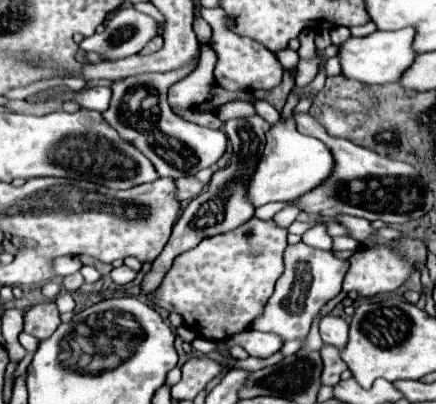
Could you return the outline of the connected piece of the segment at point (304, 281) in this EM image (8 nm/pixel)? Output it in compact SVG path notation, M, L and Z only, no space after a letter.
M288 245L284 251L284 273L276 281L276 291L270 297L264 313L252 323L256 331L278 333L284 341L306 337L310 331L312 319L320 309L342 291L342 279L348 271L348 261L338 259L332 251L320 251L304 245Z

